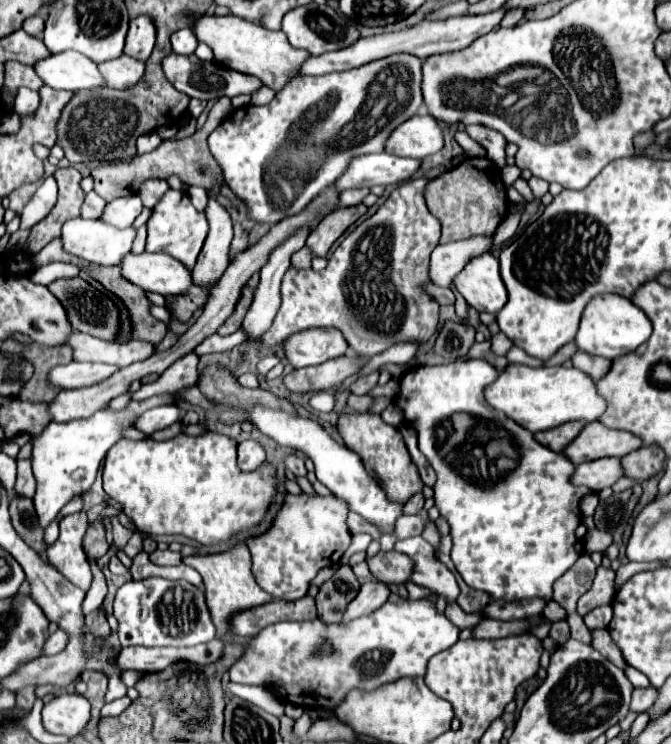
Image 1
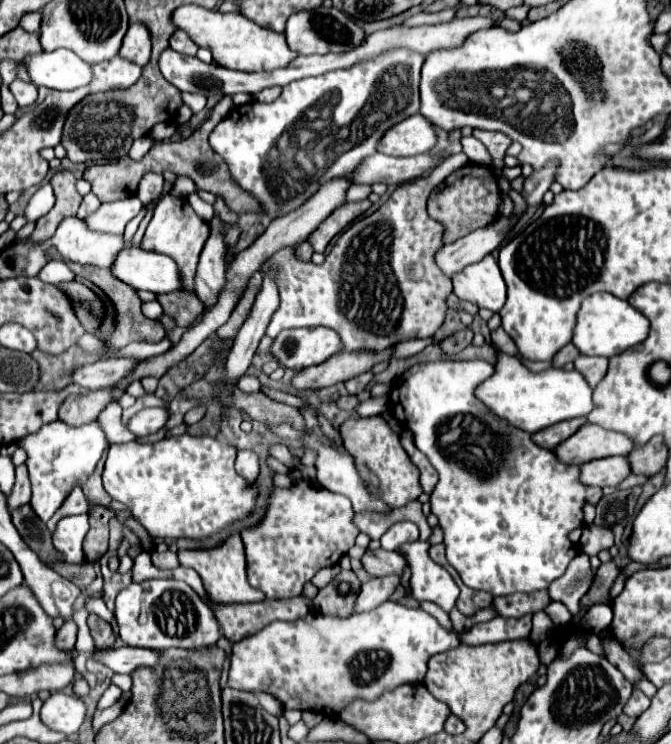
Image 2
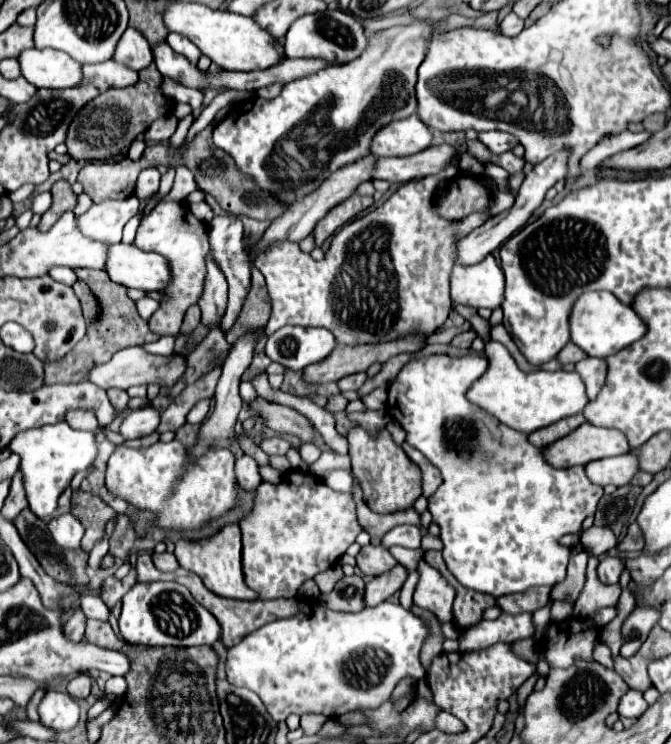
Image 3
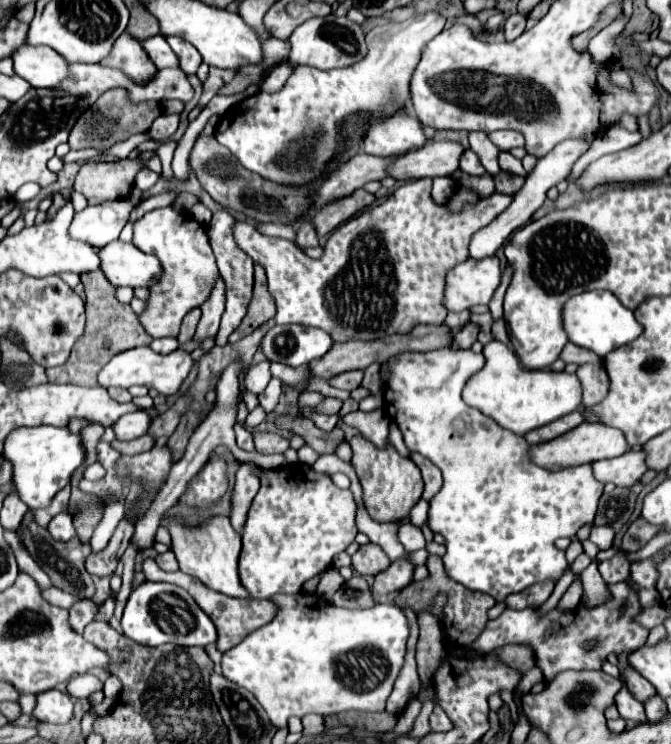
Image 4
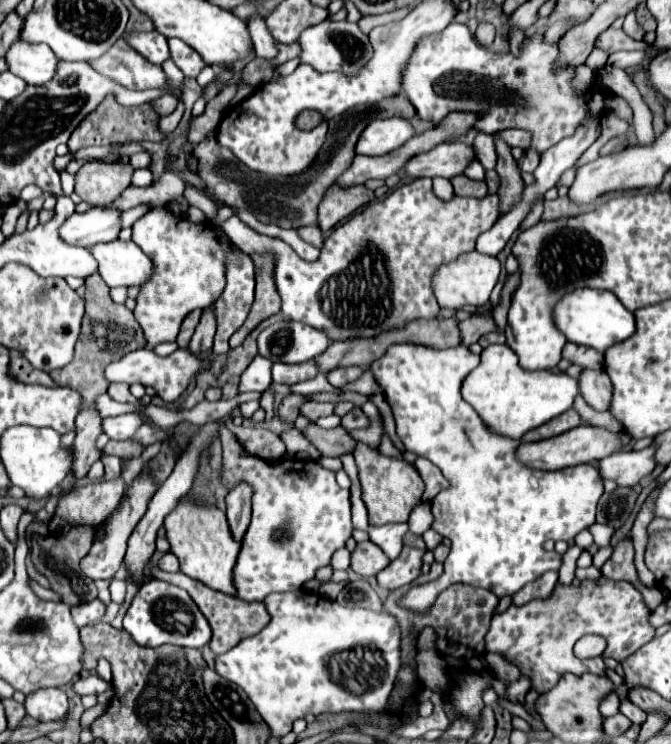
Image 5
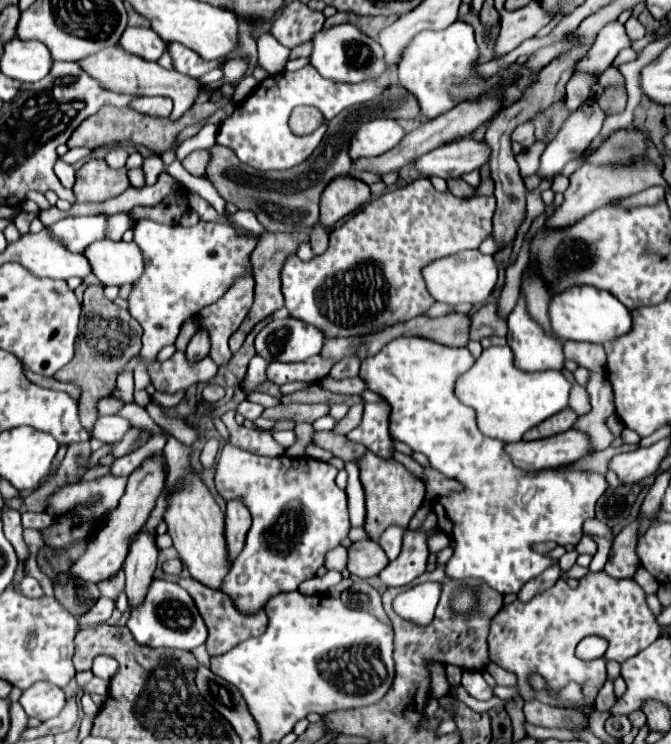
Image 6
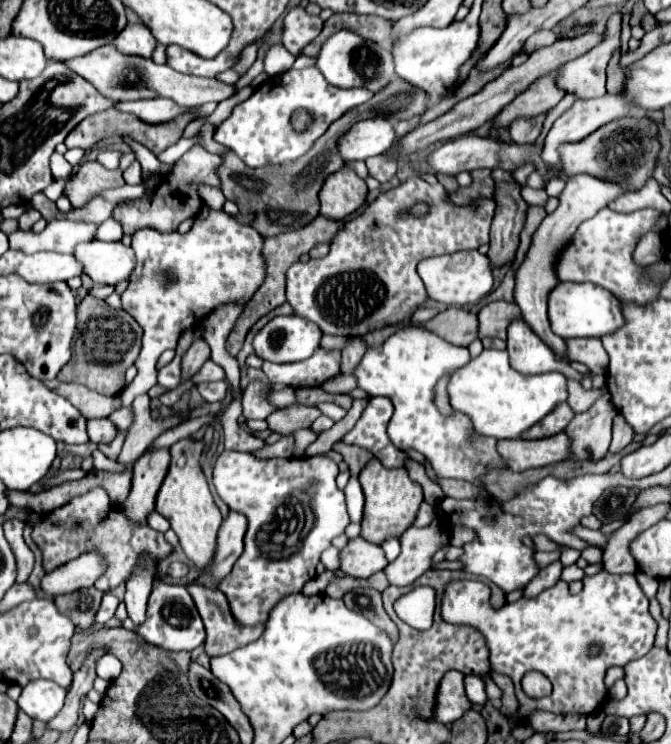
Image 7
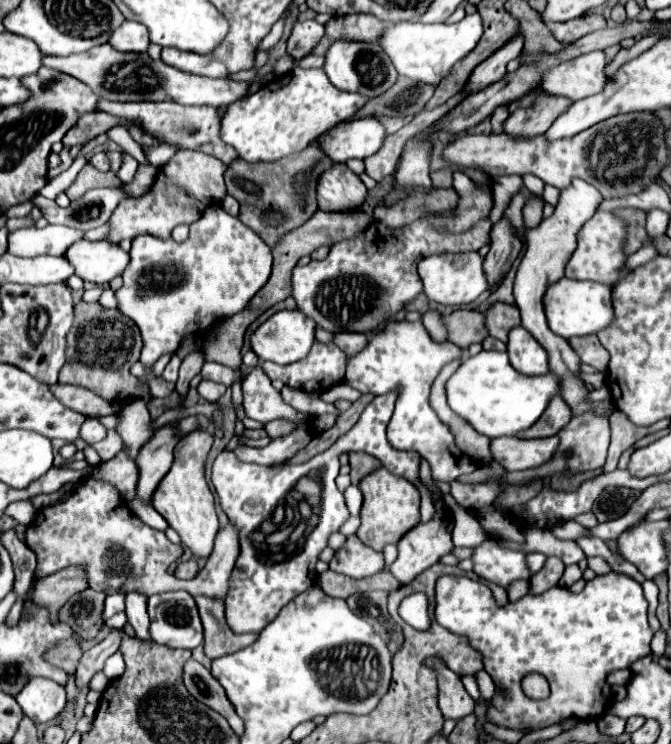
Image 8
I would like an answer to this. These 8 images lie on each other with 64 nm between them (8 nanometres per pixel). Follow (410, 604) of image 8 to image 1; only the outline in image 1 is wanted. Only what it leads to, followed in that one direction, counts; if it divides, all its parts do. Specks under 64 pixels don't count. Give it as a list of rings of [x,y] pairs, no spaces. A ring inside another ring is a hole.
[[[468,360],[468,362],[450,362],[450,364],[442,364],[442,366],[416,366],[412,370],[408,370],[402,378],[400,378],[400,392],[394,398],[394,404],[404,412],[406,422],[410,422],[410,426],[416,430],[418,434],[418,448],[420,452],[428,458],[430,466],[436,470],[438,480],[434,484],[434,506],[440,510],[440,516],[446,518],[446,522],[450,524],[450,536],[452,536],[452,550],[450,550],[450,558],[456,566],[456,570],[460,572],[460,576],[464,578],[464,582],[468,586],[472,586],[474,590],[482,590],[488,592],[492,598],[504,598],[504,600],[518,600],[518,598],[546,598],[552,600],[552,584],[556,582],[556,578],[560,578],[582,554],[582,544],[580,540],[576,540],[574,530],[578,528],[578,524],[582,522],[582,514],[580,514],[580,500],[588,494],[592,494],[590,488],[584,486],[572,486],[570,478],[574,472],[574,464],[558,454],[552,452],[550,448],[538,444],[532,436],[532,432],[528,432],[526,428],[518,426],[514,420],[510,420],[506,414],[496,412],[492,406],[486,404],[484,400],[484,388],[488,384],[492,384],[498,378],[498,370],[488,364],[486,360]]]

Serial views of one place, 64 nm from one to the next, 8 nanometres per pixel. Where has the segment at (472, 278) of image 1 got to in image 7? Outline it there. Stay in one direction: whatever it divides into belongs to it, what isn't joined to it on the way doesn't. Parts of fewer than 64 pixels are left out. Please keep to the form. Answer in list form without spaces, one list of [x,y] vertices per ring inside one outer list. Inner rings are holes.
[[[478,250],[454,252],[454,254],[444,254],[444,256],[422,260],[418,264],[418,274],[426,286],[428,296],[446,306],[474,304],[476,300],[484,298],[492,290],[492,284],[494,284],[488,256],[480,254]]]

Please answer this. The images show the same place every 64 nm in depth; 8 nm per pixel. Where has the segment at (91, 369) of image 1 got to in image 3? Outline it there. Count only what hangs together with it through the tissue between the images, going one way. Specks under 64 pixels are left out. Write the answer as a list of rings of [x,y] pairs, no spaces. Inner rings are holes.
[[[132,346],[132,348],[124,348],[124,350],[116,352],[110,362],[94,366],[88,374],[88,380],[104,390],[108,390],[112,386],[126,390],[134,384],[144,384],[144,386],[158,384],[162,388],[172,388],[184,372],[186,372],[186,358],[182,354],[172,354],[166,358],[166,356],[154,356],[150,352],[144,352],[142,346]]]

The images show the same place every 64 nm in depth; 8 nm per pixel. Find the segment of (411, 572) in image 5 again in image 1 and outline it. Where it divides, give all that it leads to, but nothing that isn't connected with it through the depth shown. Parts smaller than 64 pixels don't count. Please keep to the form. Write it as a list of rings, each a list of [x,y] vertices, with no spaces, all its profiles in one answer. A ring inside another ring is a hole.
[[[370,580],[370,582],[364,582],[358,596],[348,604],[348,610],[344,612],[344,618],[342,622],[350,622],[354,618],[360,618],[360,616],[366,616],[374,610],[378,610],[390,596],[390,586],[380,582],[380,580]]]

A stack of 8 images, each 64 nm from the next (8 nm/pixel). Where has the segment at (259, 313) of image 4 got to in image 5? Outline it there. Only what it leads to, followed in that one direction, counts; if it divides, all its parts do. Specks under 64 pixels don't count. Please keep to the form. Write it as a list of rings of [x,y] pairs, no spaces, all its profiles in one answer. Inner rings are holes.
[[[250,256],[256,268],[256,300],[252,304],[252,310],[242,324],[238,332],[232,334],[230,346],[236,348],[244,342],[244,338],[268,316],[280,312],[280,296],[276,296],[276,284],[272,284],[272,260],[268,256]]]

